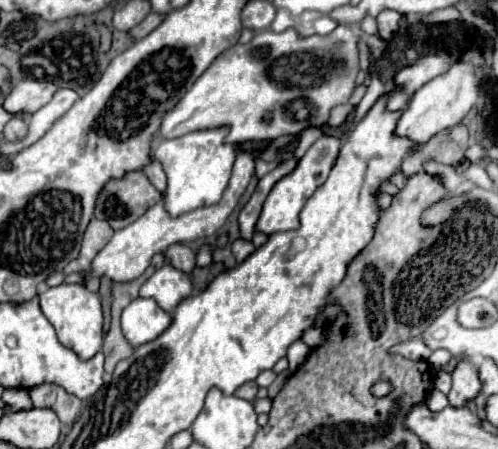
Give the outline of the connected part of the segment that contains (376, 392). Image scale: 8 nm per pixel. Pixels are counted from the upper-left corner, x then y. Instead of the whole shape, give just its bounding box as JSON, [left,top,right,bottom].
[370,380,392,398]

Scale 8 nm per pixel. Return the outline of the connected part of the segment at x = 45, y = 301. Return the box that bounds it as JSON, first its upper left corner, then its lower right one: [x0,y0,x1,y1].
[40,284,102,360]

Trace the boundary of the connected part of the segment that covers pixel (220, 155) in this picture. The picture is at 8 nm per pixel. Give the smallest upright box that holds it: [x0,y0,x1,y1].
[154,130,236,218]

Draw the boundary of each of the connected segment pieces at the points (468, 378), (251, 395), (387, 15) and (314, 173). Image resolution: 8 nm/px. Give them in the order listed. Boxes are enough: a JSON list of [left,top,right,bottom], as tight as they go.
[[448,360,480,408],[234,380,258,400],[376,10,402,40],[256,136,340,236]]

